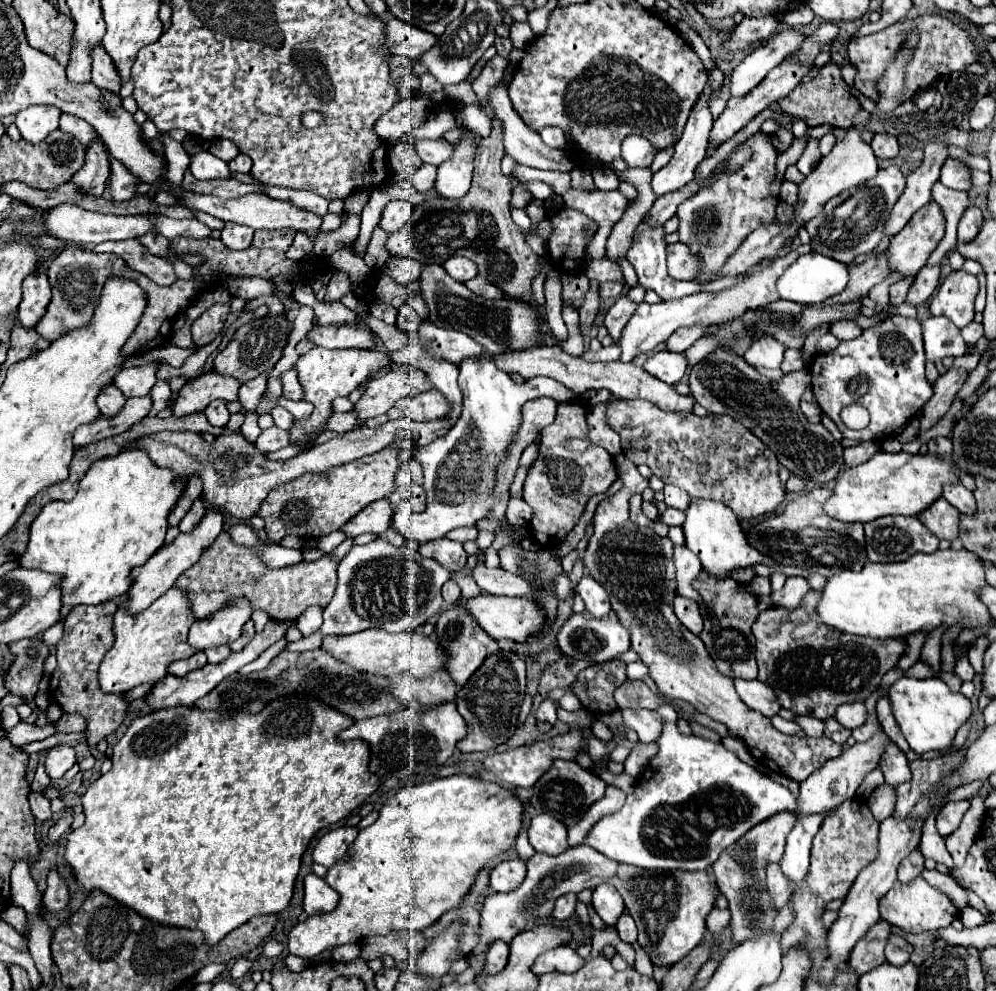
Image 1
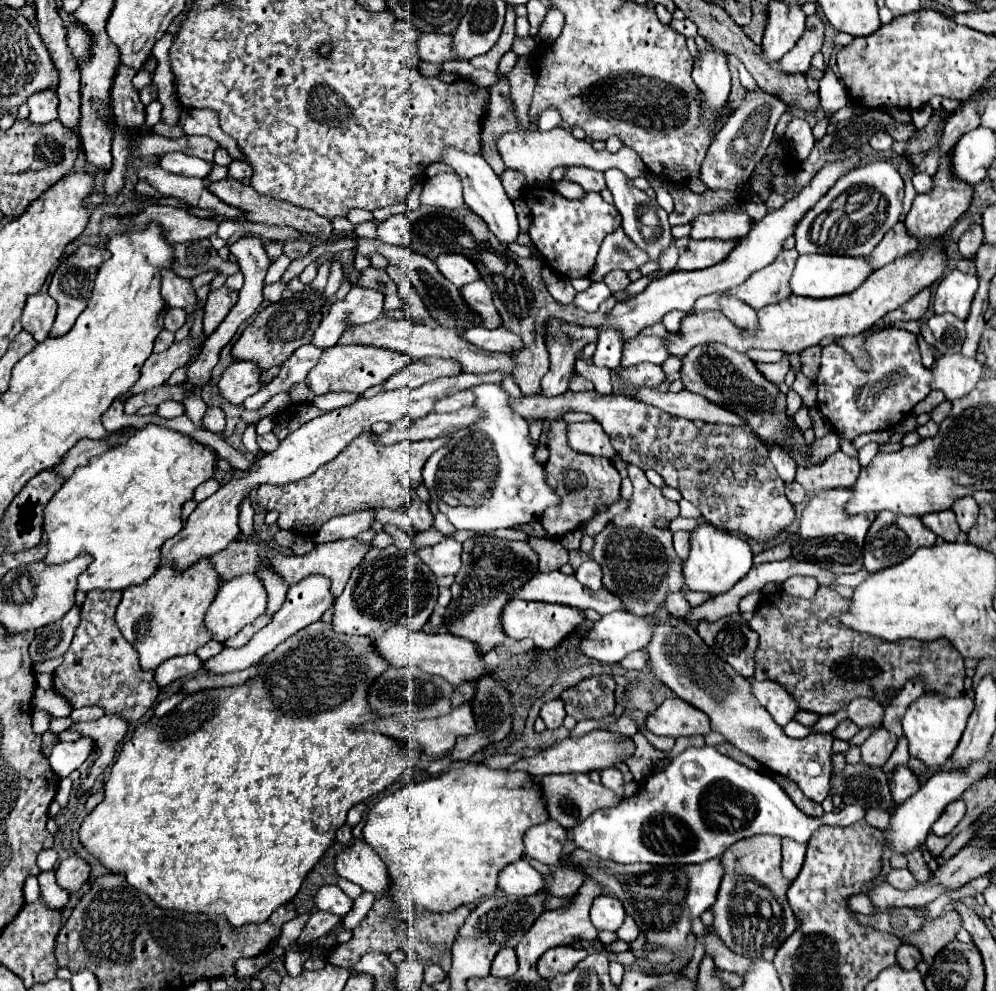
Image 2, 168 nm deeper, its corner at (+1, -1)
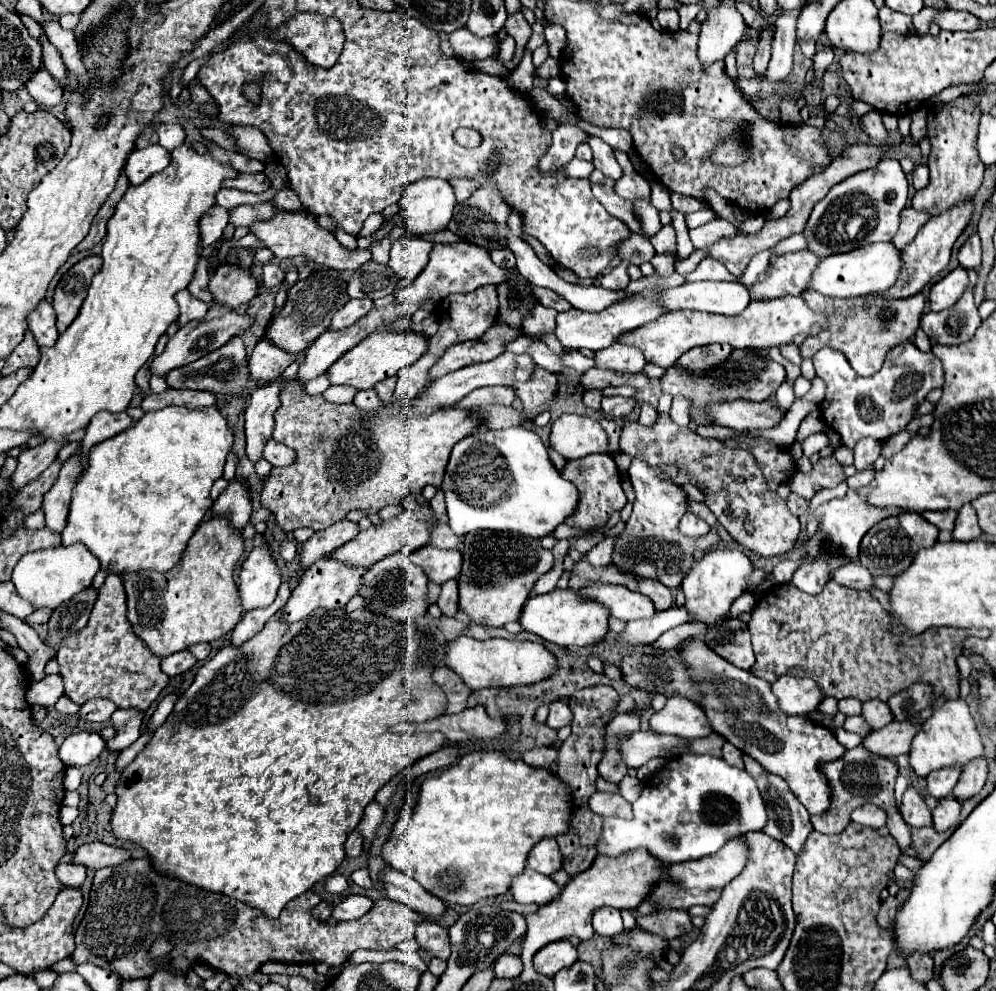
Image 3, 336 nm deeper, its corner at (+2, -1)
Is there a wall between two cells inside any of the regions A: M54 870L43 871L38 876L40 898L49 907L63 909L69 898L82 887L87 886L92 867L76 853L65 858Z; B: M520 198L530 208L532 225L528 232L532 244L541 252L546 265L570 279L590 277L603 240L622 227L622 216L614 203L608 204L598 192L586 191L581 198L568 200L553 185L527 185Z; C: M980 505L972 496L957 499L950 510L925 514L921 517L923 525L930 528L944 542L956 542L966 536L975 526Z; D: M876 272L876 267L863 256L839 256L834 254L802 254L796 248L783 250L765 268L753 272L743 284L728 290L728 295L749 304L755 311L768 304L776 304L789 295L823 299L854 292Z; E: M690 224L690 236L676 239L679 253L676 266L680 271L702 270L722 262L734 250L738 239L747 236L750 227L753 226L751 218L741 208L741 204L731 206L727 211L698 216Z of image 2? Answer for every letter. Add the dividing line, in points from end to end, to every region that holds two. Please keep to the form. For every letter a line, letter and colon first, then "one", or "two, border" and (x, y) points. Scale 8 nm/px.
A: two, border (54, 870), (56, 881), (70, 893)
B: one
C: two, border (952, 509), (956, 522), (961, 535)
D: two, border (799, 254), (789, 281), (792, 293)
E: two, border (689, 236), (695, 239), (718, 237), (720, 239), (731, 238), (737, 240)

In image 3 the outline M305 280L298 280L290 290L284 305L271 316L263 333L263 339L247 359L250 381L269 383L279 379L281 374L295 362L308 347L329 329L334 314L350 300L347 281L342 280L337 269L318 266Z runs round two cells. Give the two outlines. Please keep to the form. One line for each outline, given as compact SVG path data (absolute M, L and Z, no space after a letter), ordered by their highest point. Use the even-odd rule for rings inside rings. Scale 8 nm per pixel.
M318 266L305 280L298 280L290 290L284 305L271 316L263 333L273 346L284 352L302 354L308 347L329 329L334 314L350 300L347 281L342 280L337 269Z
M261 339L247 359L250 381L265 384L279 379L299 355L284 352L281 348L273 346L268 339Z

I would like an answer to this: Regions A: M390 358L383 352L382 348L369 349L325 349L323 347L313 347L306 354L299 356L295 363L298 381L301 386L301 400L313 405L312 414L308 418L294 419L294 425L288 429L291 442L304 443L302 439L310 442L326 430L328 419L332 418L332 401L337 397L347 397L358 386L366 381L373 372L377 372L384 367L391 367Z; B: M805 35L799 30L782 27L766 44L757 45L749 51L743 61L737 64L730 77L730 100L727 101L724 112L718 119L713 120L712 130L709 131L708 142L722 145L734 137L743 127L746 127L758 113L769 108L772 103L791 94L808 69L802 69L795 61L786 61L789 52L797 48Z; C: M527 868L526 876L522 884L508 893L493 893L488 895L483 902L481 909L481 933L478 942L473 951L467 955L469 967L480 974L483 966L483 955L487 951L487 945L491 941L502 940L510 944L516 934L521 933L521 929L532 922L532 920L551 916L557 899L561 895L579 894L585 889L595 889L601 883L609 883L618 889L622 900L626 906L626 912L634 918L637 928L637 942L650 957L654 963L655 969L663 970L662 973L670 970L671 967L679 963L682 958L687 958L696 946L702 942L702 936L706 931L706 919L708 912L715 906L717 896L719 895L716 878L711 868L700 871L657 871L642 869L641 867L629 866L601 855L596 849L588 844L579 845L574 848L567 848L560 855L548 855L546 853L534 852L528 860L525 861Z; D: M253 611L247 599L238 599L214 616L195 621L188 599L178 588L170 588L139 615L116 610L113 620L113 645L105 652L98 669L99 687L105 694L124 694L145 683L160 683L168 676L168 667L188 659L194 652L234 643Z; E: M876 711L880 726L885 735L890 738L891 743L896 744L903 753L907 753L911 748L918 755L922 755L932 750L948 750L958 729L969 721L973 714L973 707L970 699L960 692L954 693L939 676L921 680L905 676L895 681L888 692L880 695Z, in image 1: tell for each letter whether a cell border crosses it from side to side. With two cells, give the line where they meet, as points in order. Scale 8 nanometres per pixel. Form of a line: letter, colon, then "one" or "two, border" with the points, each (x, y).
A: one
B: two, border (785, 61), (782, 60), (742, 97), (730, 98)
C: one
D: two, border (195, 622), (189, 627), (186, 637), (187, 643), (195, 651)
E: two, border (885, 693), (895, 722), (909, 747)

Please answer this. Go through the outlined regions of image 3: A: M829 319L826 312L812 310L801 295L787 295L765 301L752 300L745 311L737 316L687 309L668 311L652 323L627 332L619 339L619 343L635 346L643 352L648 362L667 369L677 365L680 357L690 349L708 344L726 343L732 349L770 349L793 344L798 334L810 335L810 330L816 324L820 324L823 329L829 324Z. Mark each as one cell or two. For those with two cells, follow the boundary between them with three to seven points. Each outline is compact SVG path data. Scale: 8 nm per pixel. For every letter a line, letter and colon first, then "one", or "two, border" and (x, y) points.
A: one

